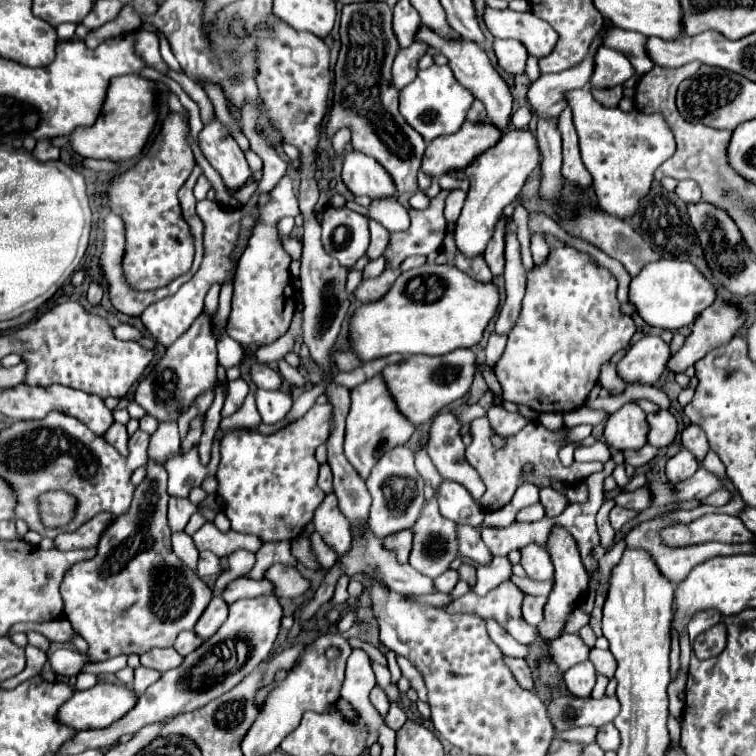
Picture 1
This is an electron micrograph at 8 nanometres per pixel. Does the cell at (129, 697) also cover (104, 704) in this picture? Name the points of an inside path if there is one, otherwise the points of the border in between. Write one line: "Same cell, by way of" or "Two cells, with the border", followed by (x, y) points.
Same cell, by way of (116, 697)

